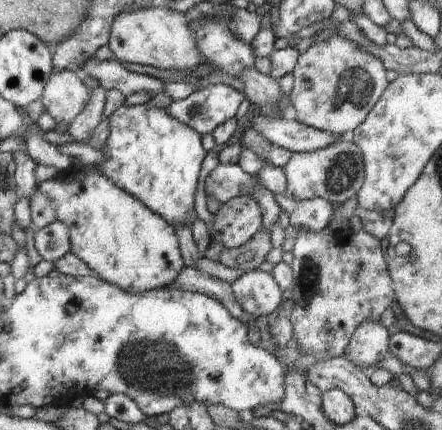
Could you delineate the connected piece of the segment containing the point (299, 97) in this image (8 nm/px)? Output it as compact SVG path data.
M333 33L327 41L315 43L297 59L292 73L293 91L289 95L291 118L315 129L344 136L346 132L358 129L379 102L388 85L386 71L381 59L377 59L373 53L355 45L349 41L349 37Z

